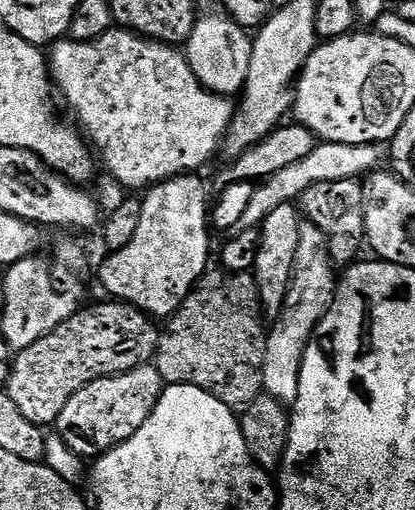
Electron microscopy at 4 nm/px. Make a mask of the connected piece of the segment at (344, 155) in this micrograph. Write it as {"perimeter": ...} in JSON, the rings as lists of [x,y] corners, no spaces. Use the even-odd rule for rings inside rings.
{"perimeter":[[[332,141],[316,144],[315,149],[309,151],[309,155],[305,155],[305,159],[297,159],[297,163],[285,167],[282,171],[277,171],[277,175],[266,178],[262,183],[255,185],[252,199],[249,200],[248,207],[242,212],[234,232],[258,230],[264,219],[273,215],[273,211],[277,211],[277,207],[298,202],[303,193],[309,191],[309,187],[313,187],[317,183],[354,181],[374,174],[380,168],[379,160],[385,157],[384,150],[382,153],[379,149],[382,148],[378,144],[354,145],[353,143],[333,143]]]}

